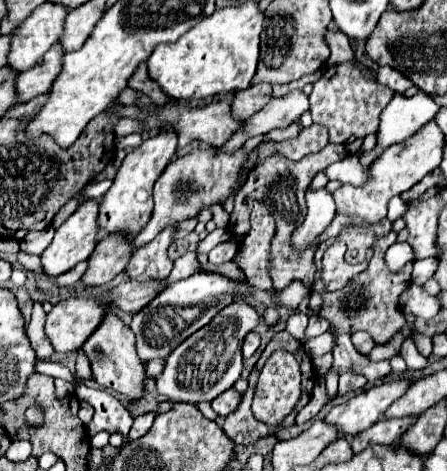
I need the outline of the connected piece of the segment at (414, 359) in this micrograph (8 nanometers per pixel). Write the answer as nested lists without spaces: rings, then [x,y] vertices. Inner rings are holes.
[[[410,336],[404,340],[404,344],[400,348],[400,354],[408,364],[408,370],[412,370],[412,372],[414,370],[424,370],[428,366],[428,360],[416,350],[416,344],[414,344],[414,340]]]

